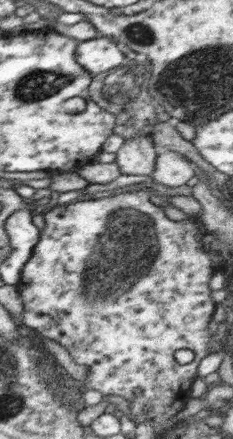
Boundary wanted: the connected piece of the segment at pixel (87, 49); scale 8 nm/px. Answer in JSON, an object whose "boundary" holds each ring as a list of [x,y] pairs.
{"boundary":[[[100,37],[79,42],[75,59],[92,76],[102,72],[111,72],[127,64],[125,54],[117,46],[113,38]]]}

